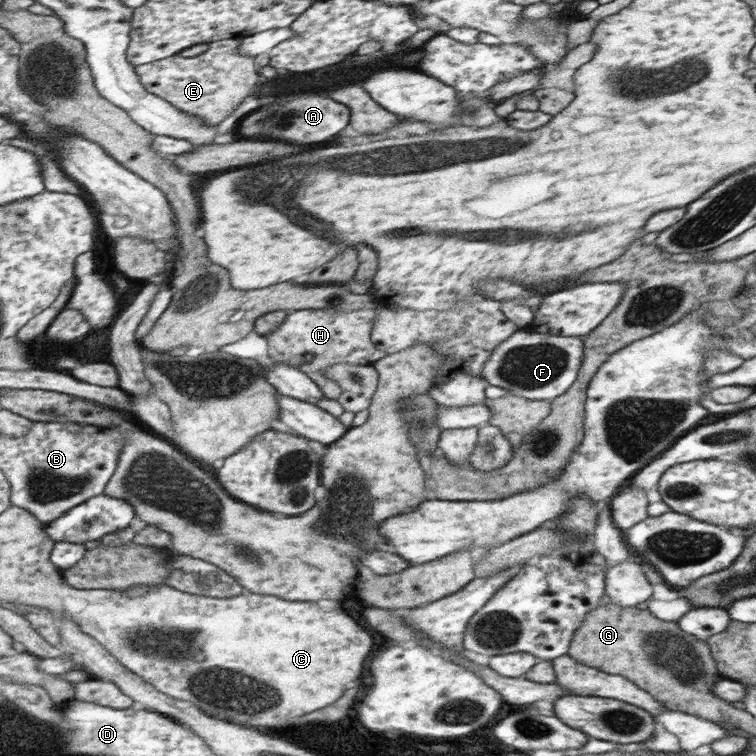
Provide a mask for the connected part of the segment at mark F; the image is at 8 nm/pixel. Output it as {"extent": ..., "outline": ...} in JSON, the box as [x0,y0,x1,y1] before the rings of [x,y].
{"extent":[481,330,584,401],"outline":[[[518,330],[494,348],[484,363],[481,376],[488,386],[504,388],[512,396],[550,401],[560,397],[577,381],[584,358],[583,337]]]}

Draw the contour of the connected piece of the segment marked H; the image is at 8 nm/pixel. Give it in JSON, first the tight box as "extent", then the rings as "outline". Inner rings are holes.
{"extent":[265,308,384,400],"outline":[[[376,308],[352,311],[306,309],[289,312],[289,316],[278,325],[278,329],[274,329],[274,332],[265,336],[269,360],[282,361],[290,366],[298,367],[314,384],[318,385],[326,398],[337,400],[342,394],[341,386],[326,375],[326,370],[340,362],[366,366],[381,360],[384,354],[378,352],[378,346],[370,342],[370,330],[373,330],[377,318]]]}

